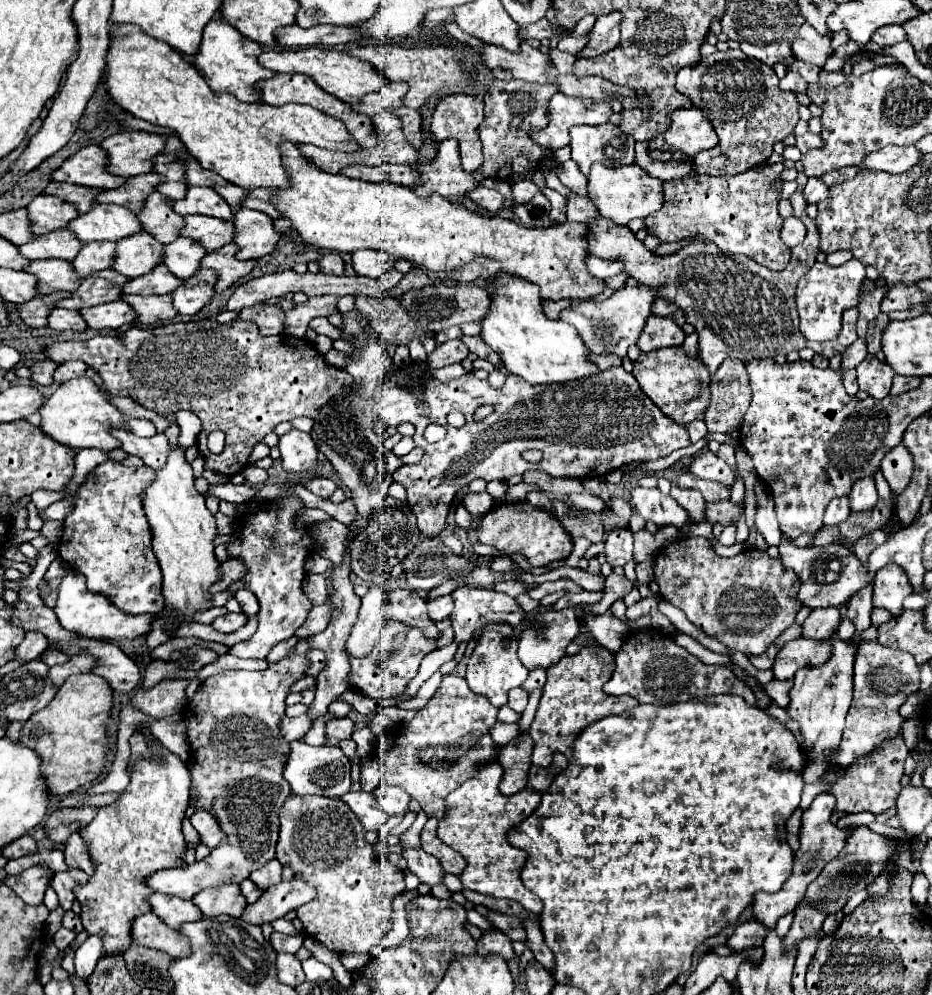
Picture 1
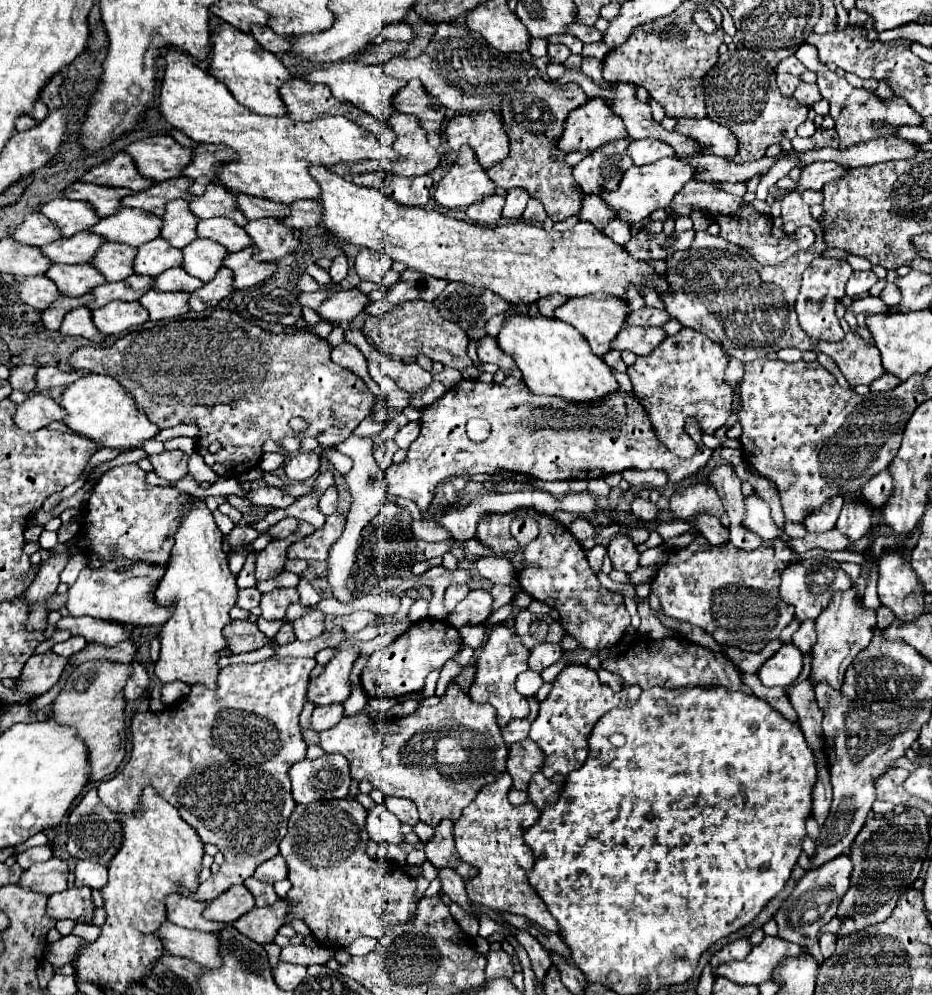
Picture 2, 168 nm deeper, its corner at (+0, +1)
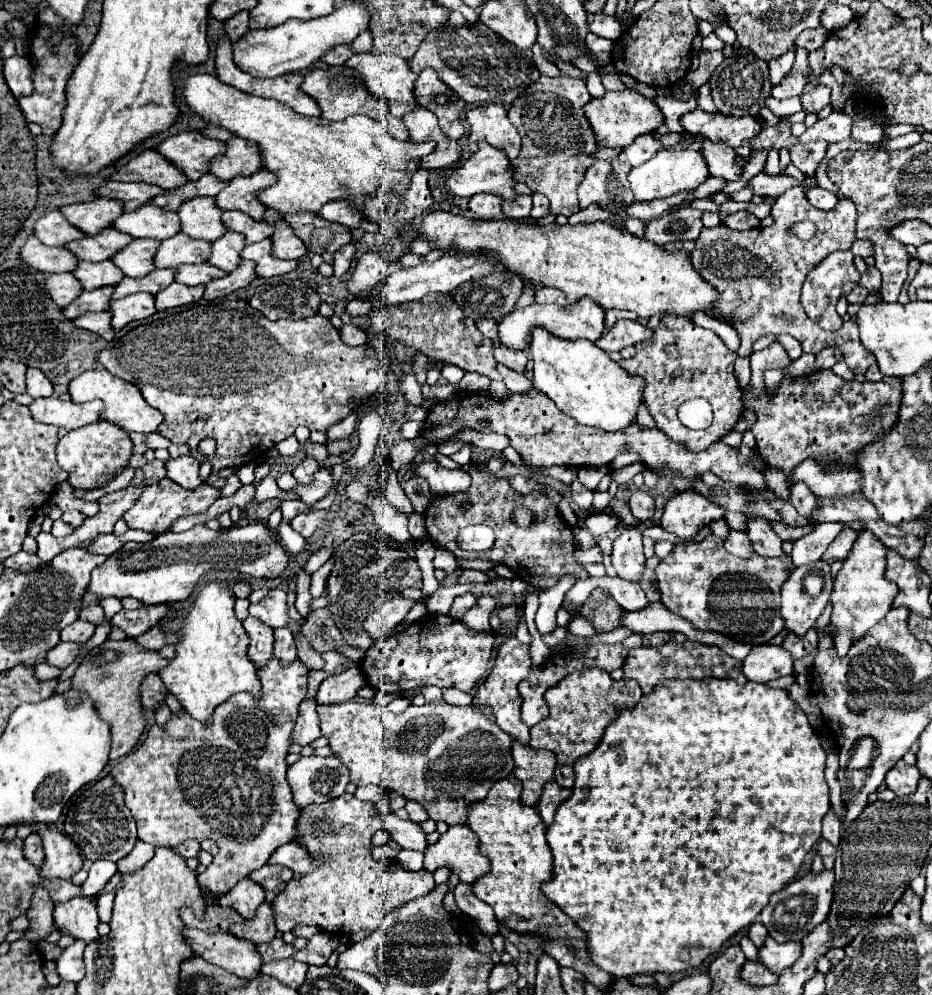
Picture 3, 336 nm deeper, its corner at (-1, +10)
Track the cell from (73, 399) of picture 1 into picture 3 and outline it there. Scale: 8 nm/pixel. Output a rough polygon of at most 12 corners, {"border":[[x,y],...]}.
{"border":[[107,369],[69,383],[73,403],[101,399],[101,419],[151,433],[163,421],[133,383]]}

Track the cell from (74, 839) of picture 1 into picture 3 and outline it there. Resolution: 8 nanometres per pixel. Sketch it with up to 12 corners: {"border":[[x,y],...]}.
{"border":[[93,861],[81,885],[83,895],[95,897],[117,873],[113,861]]}

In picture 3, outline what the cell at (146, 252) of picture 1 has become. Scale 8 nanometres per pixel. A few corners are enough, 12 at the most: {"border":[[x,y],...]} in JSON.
{"border":[[177,233],[159,243],[155,267],[205,263],[209,243]]}

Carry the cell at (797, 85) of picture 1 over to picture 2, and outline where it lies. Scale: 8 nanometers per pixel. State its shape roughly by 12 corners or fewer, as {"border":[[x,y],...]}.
{"border":[[806,82],[796,88],[794,98],[802,106],[822,100],[816,84]]}

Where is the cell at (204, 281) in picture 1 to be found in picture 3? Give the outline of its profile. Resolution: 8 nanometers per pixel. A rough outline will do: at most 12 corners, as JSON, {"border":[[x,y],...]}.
{"border":[[253,261],[205,287],[203,299],[229,295],[255,279]]}

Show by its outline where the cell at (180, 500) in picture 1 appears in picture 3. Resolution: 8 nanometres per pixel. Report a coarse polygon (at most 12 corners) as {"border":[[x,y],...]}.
{"border":[[207,581],[179,625],[165,687],[195,719],[259,697],[227,581]]}

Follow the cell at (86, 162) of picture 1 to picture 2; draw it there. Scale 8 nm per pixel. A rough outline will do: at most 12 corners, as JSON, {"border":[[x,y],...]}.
{"border":[[126,152],[86,172],[82,182],[134,192],[154,186]]}

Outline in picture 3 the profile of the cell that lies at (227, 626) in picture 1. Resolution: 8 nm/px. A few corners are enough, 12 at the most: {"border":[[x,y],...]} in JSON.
{"border":[[255,617],[243,627],[247,657],[259,667],[273,655],[273,629]]}

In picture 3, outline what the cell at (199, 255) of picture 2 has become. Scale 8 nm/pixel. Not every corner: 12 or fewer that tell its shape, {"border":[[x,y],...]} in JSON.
{"border":[[235,231],[211,243],[209,265],[233,271],[245,237]]}

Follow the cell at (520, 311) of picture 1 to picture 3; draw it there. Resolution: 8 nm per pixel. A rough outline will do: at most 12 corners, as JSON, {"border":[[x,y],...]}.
{"border":[[531,329],[535,389],[583,425],[635,421],[643,381],[595,343]]}

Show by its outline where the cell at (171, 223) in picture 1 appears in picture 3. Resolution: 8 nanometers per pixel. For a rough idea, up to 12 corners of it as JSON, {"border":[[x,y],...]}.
{"border":[[193,197],[179,211],[181,233],[215,241],[225,229],[215,197]]}

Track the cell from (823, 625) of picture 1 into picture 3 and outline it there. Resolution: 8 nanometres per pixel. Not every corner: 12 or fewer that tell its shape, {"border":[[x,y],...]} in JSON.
{"border":[[817,631],[789,633],[783,647],[799,659],[817,647]]}

